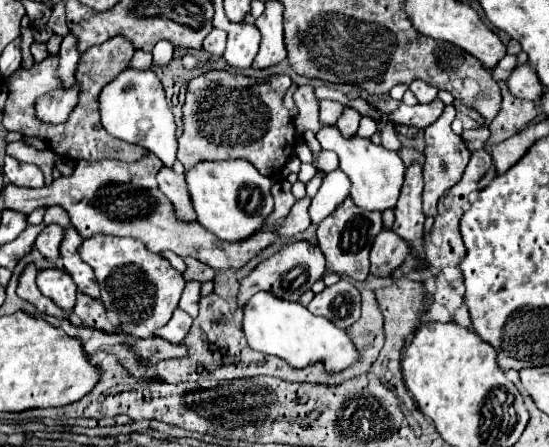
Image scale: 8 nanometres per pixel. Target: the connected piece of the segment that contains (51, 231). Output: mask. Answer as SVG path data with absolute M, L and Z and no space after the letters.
M58 224L44 226L40 236L36 238L36 250L50 262L56 262L60 256L60 242L64 238L64 230Z

